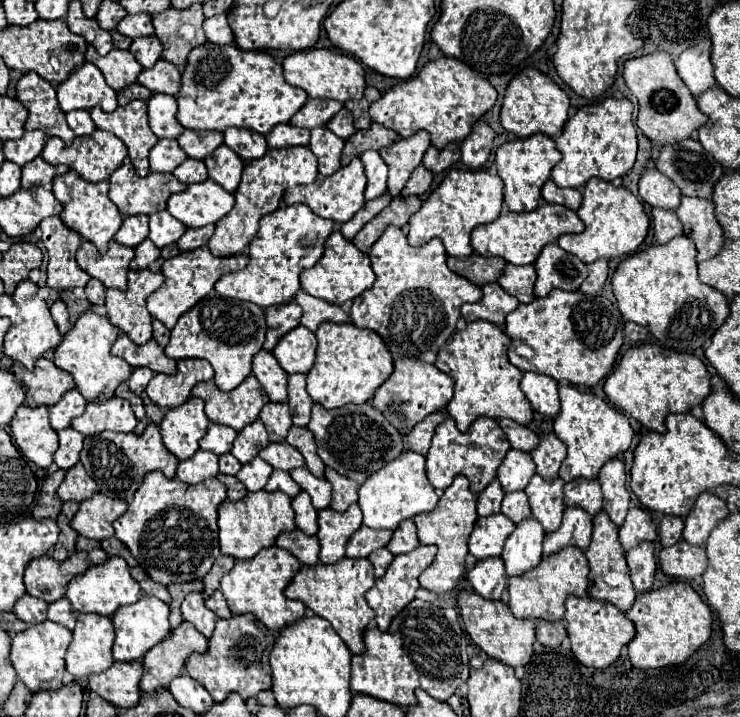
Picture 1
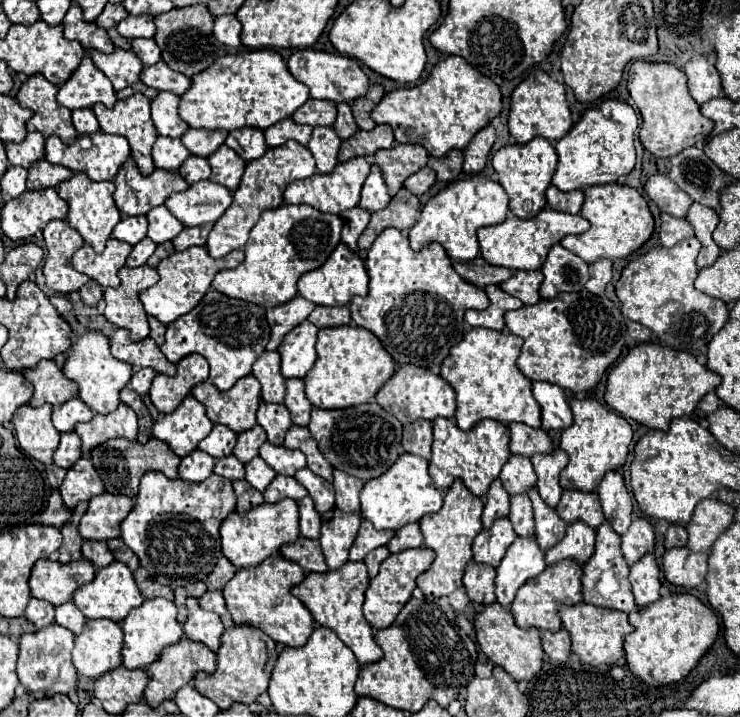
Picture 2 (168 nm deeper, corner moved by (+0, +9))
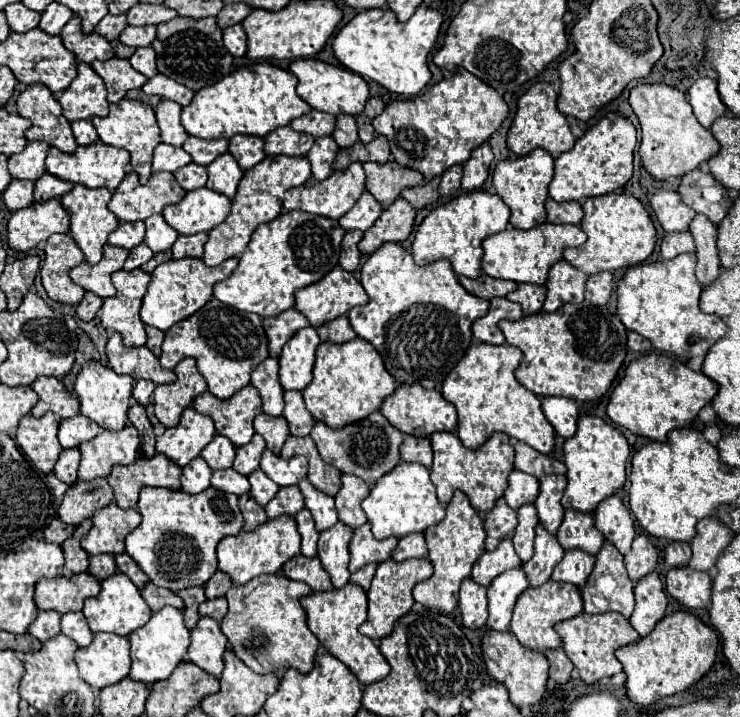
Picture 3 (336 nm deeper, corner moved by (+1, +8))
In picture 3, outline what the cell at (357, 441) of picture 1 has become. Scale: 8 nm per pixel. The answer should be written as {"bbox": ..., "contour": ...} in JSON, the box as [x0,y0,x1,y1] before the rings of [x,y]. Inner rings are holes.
{"bbox":[310,411,404,485],"contour":[[[380,411],[372,413],[370,417],[358,421],[350,427],[344,427],[344,429],[330,429],[328,425],[318,421],[314,425],[310,437],[318,445],[318,451],[326,463],[334,465],[342,473],[350,473],[350,475],[364,479],[368,485],[374,485],[380,477],[390,473],[400,463],[398,449],[404,441],[402,431],[392,427]]]}

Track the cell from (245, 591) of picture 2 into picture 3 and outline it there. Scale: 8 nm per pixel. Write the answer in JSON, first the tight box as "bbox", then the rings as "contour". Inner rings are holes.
{"bbox":[222,575,320,675],"contour":[[[260,575],[252,579],[246,585],[232,585],[232,589],[226,593],[228,599],[228,613],[222,619],[222,633],[230,641],[230,649],[238,659],[242,659],[254,673],[268,675],[268,673],[280,673],[288,669],[296,669],[300,673],[308,673],[314,667],[314,657],[320,647],[318,639],[308,631],[306,625],[306,613],[300,605],[300,599],[310,595],[310,587],[306,583],[298,583],[292,579],[286,579],[284,575]]]}

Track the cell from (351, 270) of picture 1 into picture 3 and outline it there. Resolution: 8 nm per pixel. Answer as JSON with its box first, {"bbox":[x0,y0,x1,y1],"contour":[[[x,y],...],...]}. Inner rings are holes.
{"bbox":[296,267,368,329],"contour":[[[334,267],[334,271],[330,271],[320,283],[314,283],[310,287],[298,289],[296,291],[296,309],[306,315],[310,327],[318,329],[322,323],[334,321],[340,315],[346,315],[352,307],[358,305],[366,305],[368,303],[368,295],[364,291],[364,287],[360,285],[360,281],[354,277],[354,273],[344,271],[342,267]]]}

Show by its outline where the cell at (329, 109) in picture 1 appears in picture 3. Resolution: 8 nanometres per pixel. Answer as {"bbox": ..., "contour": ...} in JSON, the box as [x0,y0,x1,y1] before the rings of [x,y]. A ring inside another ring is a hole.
{"bbox":[290,111,336,137],"contour":[[[310,111],[308,115],[294,119],[290,123],[290,127],[294,131],[308,133],[312,137],[326,137],[326,135],[332,135],[332,131],[336,127],[336,117],[330,113],[322,113],[322,111]]]}

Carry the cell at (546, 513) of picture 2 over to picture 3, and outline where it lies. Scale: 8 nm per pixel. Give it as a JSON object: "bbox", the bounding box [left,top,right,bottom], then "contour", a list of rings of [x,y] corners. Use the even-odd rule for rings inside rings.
{"bbox":[524,525,564,587],"contour":[[[538,525],[534,557],[524,565],[526,579],[528,579],[530,587],[544,585],[550,579],[552,569],[562,561],[562,555],[564,555],[564,549],[560,547],[558,539],[554,535],[550,535],[542,525]]]}

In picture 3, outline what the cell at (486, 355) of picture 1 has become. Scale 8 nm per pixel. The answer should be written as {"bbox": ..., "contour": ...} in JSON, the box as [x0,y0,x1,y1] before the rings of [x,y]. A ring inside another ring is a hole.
{"bbox":[442,343,554,455],"contour":[[[476,343],[468,349],[466,357],[446,377],[442,395],[458,411],[458,437],[468,449],[478,449],[494,433],[506,433],[512,439],[528,443],[542,455],[554,451],[554,429],[542,413],[540,399],[522,389],[514,371],[522,361],[522,351],[512,345],[488,345]]]}

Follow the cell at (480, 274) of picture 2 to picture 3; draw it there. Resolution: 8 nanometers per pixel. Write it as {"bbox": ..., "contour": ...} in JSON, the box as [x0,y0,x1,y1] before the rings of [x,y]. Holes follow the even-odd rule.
{"bbox":[460,275,518,299],"contour":[[[480,275],[478,279],[466,279],[460,277],[460,285],[482,299],[494,299],[494,297],[506,297],[510,291],[514,291],[518,287],[518,283],[514,281],[500,281],[500,279],[490,279],[488,275]]]}

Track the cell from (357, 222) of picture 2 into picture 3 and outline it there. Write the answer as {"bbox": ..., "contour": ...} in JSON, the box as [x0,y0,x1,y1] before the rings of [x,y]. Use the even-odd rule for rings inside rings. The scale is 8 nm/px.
{"bbox":[340,231,362,271],"contour":[[[348,231],[342,239],[342,255],[340,255],[340,267],[344,271],[356,271],[360,263],[360,251],[358,251],[358,241],[362,239],[362,231]]]}

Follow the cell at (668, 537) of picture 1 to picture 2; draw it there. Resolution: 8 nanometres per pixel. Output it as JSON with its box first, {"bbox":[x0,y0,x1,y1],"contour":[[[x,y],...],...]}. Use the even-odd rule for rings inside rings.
{"bbox":[665,526,687,548],"contour":[[[669,526],[665,534],[665,548],[685,546],[687,544],[687,530],[683,526]]]}

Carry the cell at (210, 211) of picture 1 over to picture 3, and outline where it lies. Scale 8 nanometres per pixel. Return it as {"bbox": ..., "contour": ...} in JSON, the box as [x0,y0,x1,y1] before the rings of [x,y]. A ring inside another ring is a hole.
{"bbox":[162,189,230,235],"contour":[[[194,189],[180,203],[168,205],[162,213],[164,221],[180,235],[210,231],[220,225],[230,213],[230,199],[212,189]]]}

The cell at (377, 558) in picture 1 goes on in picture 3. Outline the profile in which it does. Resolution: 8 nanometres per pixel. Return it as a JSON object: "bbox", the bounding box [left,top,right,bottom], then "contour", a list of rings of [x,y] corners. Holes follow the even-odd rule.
{"bbox":[350,565,376,591],"contour":[[[366,565],[366,567],[362,567],[360,571],[352,573],[352,575],[350,575],[350,581],[356,583],[356,585],[360,585],[360,587],[366,591],[366,589],[370,587],[370,581],[372,581],[372,577],[374,577],[374,571],[376,571],[376,565]]]}

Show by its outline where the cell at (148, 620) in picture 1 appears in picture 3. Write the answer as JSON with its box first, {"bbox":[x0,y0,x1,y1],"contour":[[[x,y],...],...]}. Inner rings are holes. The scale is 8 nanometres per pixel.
{"bbox":[128,607,190,685],"contour":[[[164,607],[162,611],[154,613],[150,617],[150,621],[144,627],[140,627],[138,631],[134,631],[128,639],[132,645],[130,679],[146,683],[146,685],[154,685],[158,681],[168,679],[172,675],[172,671],[176,669],[176,665],[186,661],[186,651],[190,645],[190,631],[184,625],[182,611],[178,611],[174,607]]]}

